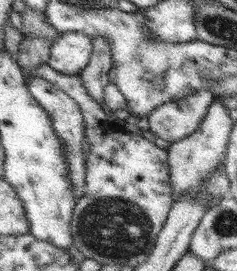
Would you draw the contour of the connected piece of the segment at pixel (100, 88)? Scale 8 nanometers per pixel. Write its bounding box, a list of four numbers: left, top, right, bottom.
[79,35,113,104]

